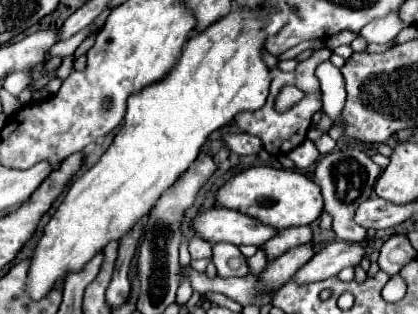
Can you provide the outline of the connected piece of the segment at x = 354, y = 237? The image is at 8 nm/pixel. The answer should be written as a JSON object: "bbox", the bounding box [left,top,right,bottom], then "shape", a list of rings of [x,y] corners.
{"bbox":[315,148,381,242],"shape":[[[347,148],[347,150],[333,150],[331,154],[323,156],[315,168],[315,182],[321,186],[325,210],[333,216],[333,232],[347,242],[363,242],[367,230],[353,222],[355,208],[347,208],[345,200],[349,198],[369,198],[373,194],[373,184],[379,176],[381,168],[361,150]]]}

